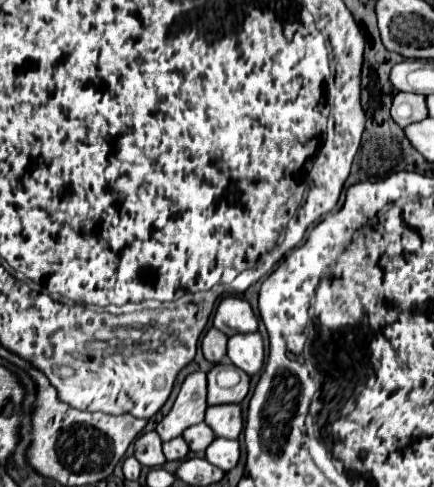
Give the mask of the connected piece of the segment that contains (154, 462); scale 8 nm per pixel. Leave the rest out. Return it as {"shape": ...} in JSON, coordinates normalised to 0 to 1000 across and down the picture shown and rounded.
{"shape":[[[346,885],[346,889],[332,889],[323,893],[313,906],[309,906],[309,938],[332,955],[332,959],[346,959],[346,963],[359,963],[359,959],[373,959],[382,951],[382,938],[373,930],[373,901],[364,897],[359,885]]]}

